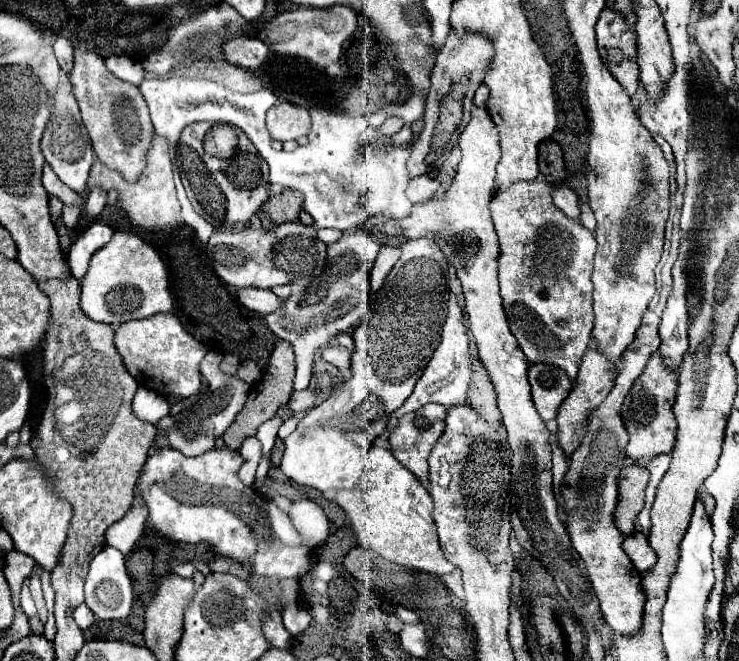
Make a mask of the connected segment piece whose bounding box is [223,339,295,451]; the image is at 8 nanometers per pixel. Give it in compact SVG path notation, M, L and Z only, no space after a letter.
M279 339L275 343L275 349L273 349L271 357L269 357L267 371L263 373L261 381L257 385L253 385L251 395L249 395L245 407L241 409L241 413L235 417L233 425L229 425L229 429L223 433L223 439L225 439L225 445L227 447L231 447L231 449L237 451L241 447L241 443L243 443L245 437L255 435L255 431L257 431L259 425L263 425L269 417L273 417L279 407L287 405L287 401L289 401L291 393L293 393L293 377L295 377L295 355L293 355L293 347L287 341Z

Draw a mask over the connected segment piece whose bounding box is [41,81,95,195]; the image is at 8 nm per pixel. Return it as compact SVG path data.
M69 81L63 83L59 95L57 95L57 101L55 101L55 107L51 111L51 119L47 123L47 129L43 133L43 139L41 139L41 149L43 149L43 155L45 155L45 161L51 165L51 169L57 173L57 177L67 185L71 187L75 193L83 195L85 189L87 189L87 179L89 179L89 169L93 165L93 147L91 147L91 141L89 141L89 135L87 135L87 129L81 121L81 113L79 113L79 107L77 107L77 101L71 93L71 85Z

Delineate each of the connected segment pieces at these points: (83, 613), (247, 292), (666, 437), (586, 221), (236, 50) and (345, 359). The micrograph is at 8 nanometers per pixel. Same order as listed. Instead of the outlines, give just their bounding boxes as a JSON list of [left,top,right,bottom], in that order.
[[73,605,95,629],[237,287,281,313],[621,353,677,461],[581,201,595,231],[223,35,269,69],[321,345,351,371]]

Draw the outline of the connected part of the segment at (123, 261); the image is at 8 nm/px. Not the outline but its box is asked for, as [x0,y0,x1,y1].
[81,231,173,325]

